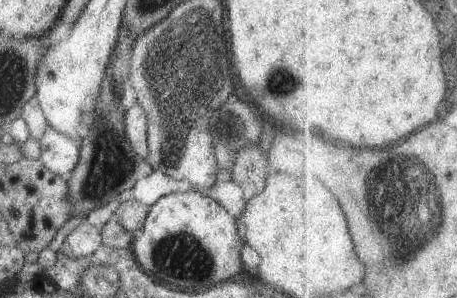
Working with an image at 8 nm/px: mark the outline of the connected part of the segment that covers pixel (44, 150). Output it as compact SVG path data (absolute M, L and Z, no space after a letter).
M51 126L47 127L40 142L40 161L43 166L62 176L66 181L71 178L80 155L80 140L65 136Z

